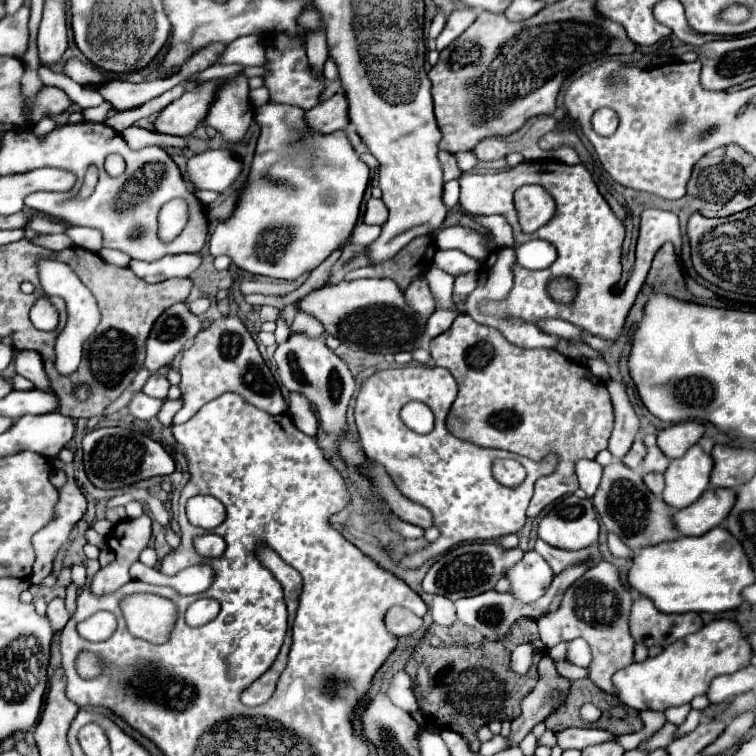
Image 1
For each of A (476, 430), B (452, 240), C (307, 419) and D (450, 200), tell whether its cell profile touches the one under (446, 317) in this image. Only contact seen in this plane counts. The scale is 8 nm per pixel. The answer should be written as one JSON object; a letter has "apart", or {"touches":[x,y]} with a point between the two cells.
{"A":{"touches":[449,327]},"B":"apart","C":"apart","D":"apart"}

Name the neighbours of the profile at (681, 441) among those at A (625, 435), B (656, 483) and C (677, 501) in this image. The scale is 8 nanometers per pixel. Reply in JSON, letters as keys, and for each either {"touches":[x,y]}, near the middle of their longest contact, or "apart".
{"A":"apart","B":"apart","C":{"touches":[685,452]}}

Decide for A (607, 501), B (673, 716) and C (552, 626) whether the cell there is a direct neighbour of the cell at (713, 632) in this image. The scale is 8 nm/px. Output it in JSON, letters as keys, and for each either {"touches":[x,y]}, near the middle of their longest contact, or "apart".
{"A":"apart","B":{"touches":[676,705]},"C":{"touches":[613,675]}}

